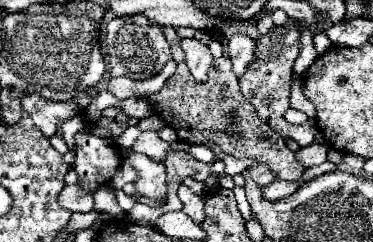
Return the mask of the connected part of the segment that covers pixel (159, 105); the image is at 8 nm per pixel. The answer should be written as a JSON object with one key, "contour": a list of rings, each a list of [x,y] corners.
{"contour":[[[228,56],[216,58],[208,70],[208,80],[198,82],[188,72],[186,64],[180,62],[176,72],[166,80],[164,88],[156,94],[146,96],[146,102],[152,110],[162,116],[162,120],[172,126],[178,134],[178,140],[196,146],[196,144],[216,144],[224,154],[230,154],[238,160],[252,158],[258,164],[266,164],[280,180],[300,180],[304,166],[296,160],[294,152],[284,144],[284,138],[268,128],[258,116],[252,104],[242,96],[238,88],[238,78],[232,72],[232,62]]]}

